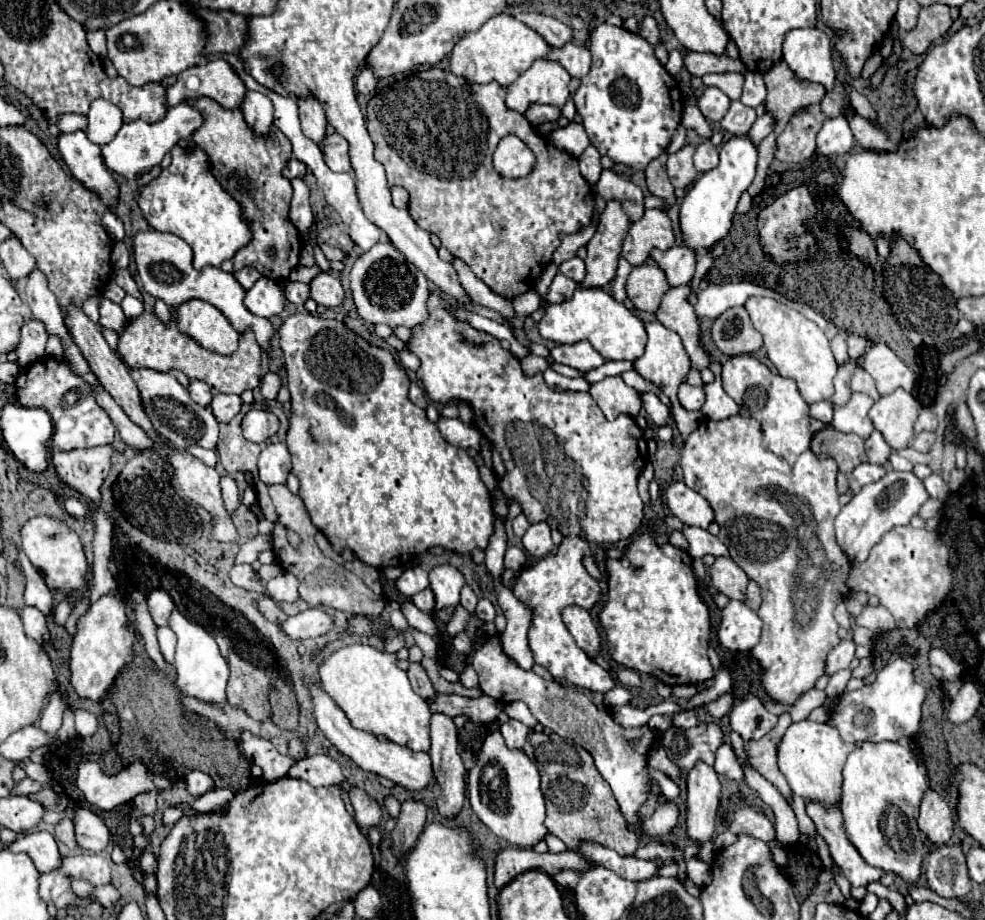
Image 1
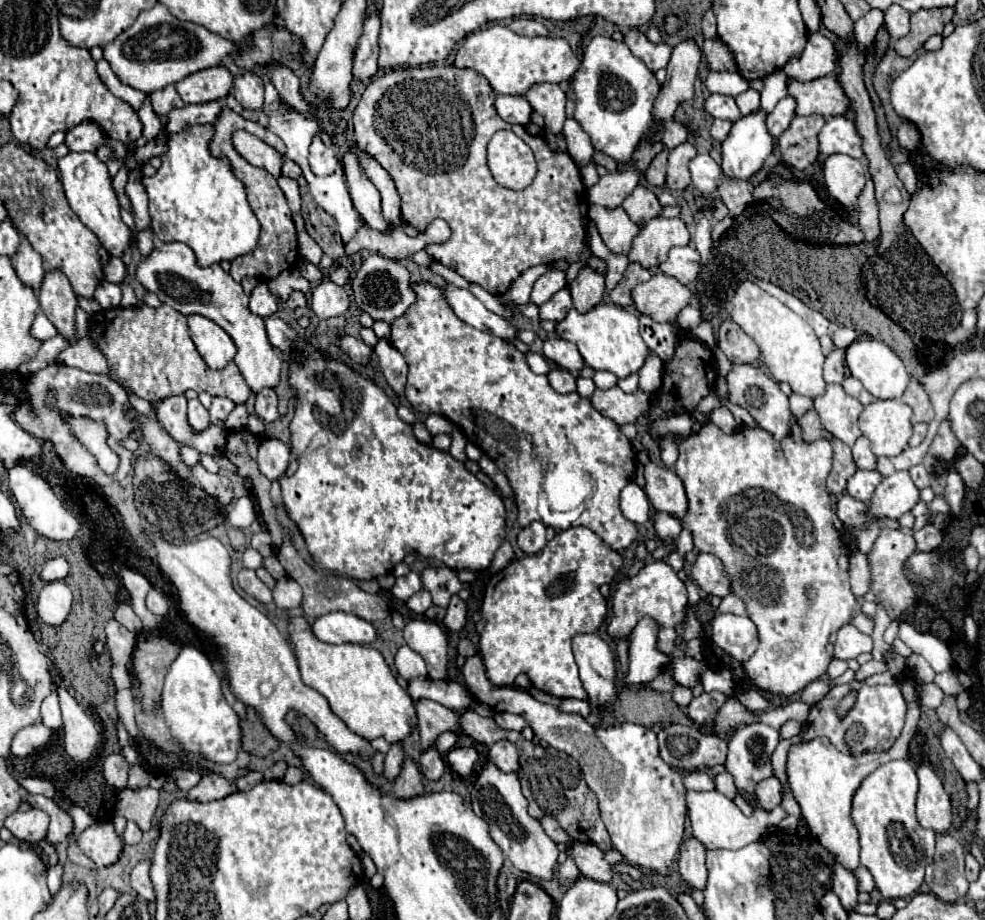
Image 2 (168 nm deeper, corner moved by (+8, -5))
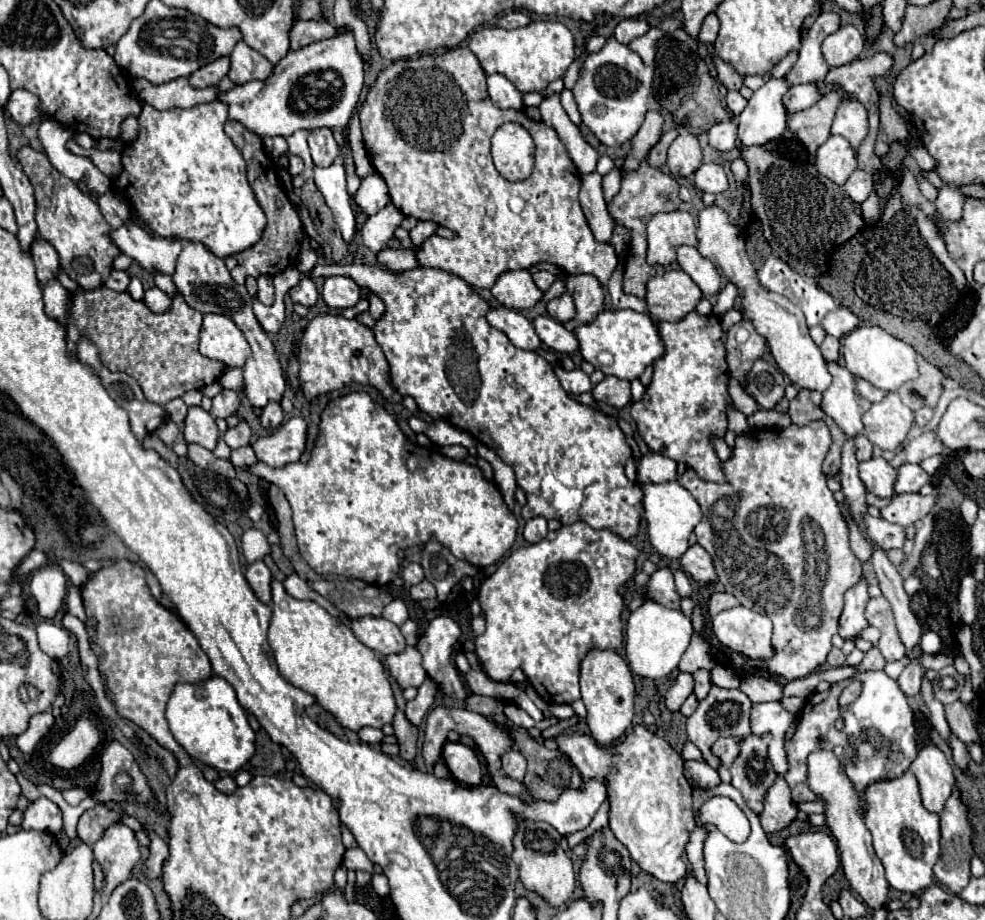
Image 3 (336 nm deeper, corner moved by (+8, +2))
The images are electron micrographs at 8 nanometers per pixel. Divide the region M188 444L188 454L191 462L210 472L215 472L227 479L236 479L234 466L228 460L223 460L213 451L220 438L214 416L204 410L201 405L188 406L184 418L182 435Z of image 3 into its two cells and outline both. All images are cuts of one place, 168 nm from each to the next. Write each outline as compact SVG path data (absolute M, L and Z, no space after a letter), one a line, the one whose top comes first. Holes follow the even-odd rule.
M201 405L188 406L181 437L188 445L198 444L207 450L216 449L220 435L214 416Z
M189 444L186 457L189 457L196 466L209 469L210 472L215 472L227 479L236 479L234 466L228 460L216 457L212 450L207 450L198 444Z

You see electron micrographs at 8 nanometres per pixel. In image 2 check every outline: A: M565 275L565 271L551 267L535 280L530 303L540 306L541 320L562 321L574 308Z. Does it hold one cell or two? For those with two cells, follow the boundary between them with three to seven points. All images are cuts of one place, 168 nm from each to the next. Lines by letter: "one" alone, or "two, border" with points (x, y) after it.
A: two, border (566, 287), (557, 290), (545, 302), (539, 305)

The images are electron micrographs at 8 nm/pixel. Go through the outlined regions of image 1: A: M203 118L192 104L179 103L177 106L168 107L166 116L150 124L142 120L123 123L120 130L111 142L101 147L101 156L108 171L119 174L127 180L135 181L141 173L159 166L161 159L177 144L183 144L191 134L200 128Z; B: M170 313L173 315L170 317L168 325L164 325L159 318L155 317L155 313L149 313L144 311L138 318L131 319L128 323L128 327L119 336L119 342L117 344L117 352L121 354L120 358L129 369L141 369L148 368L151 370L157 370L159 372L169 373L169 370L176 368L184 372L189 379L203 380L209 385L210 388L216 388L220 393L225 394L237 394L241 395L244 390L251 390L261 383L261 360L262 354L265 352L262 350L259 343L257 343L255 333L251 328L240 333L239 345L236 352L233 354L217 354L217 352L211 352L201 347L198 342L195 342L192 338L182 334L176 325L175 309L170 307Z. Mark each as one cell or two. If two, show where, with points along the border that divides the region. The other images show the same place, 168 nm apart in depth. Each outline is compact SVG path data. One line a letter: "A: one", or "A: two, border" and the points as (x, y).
A: one
B: one

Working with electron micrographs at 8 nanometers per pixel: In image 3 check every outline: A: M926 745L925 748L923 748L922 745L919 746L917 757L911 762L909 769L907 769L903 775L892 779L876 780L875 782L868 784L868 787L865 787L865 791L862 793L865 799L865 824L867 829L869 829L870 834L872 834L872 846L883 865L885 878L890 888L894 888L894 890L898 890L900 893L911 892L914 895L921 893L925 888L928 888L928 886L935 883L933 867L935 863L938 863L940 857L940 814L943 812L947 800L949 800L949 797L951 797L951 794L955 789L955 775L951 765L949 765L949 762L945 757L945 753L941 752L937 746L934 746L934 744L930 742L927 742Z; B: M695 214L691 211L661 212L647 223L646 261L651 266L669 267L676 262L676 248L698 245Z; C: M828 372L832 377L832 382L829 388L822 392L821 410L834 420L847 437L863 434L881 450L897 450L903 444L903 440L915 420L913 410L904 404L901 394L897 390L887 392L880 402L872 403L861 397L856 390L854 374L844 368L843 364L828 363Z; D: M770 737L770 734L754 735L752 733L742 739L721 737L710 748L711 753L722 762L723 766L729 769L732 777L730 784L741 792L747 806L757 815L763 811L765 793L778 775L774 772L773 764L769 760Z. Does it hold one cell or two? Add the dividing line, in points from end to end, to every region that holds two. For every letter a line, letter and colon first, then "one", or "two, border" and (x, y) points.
A: two, border (909, 769), (917, 780), (921, 803), (929, 811), (939, 815)
B: one
C: two, border (871, 402), (861, 416), (862, 433)
D: two, border (740, 739), (736, 758), (728, 768)

